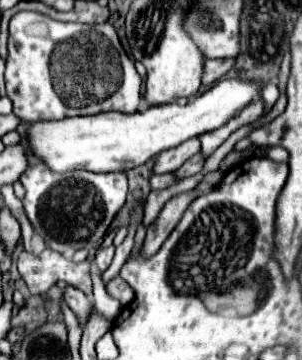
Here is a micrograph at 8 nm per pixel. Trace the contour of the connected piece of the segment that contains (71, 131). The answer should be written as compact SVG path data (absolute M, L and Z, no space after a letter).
M239 77L221 79L203 95L191 99L187 105L165 103L151 105L143 111L123 115L107 111L89 117L69 117L61 121L37 121L29 129L31 151L41 157L53 171L65 173L71 169L87 169L95 173L127 171L143 165L165 149L171 149L187 139L199 137L207 131L223 127L231 117L243 111L249 103L261 97L263 83Z

